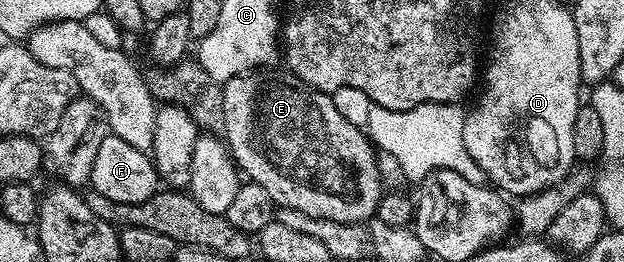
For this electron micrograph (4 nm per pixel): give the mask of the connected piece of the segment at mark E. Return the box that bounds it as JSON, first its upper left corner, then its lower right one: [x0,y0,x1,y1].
[221,68,384,223]

